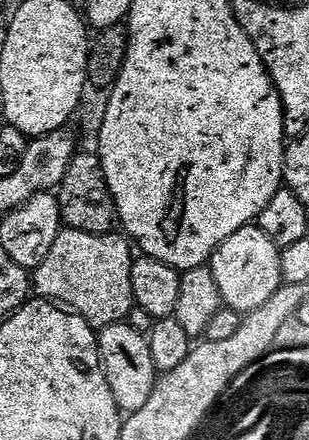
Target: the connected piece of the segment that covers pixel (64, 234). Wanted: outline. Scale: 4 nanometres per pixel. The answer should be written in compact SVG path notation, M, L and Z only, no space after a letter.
M63 228L58 234L56 243L52 243L52 251L48 251L44 263L33 270L32 289L39 298L49 299L61 303L65 308L75 312L89 323L95 331L101 331L109 325L125 322L130 312L136 309L134 287L132 285L132 271L135 254L130 254L132 245L125 236L118 237L117 232L104 235L81 233L75 229Z

